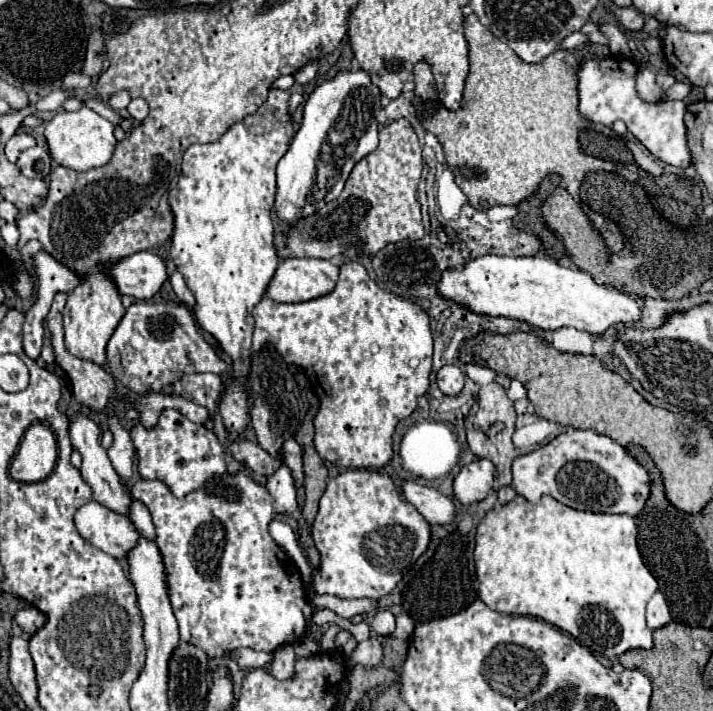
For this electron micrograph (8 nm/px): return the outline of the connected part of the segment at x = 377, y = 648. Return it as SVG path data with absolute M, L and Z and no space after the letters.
M368 638L356 646L348 664L362 664L362 666L376 666L382 662L382 644L378 638Z

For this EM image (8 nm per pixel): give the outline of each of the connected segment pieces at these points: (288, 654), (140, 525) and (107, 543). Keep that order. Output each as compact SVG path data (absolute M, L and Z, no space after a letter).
M282 646L274 652L274 662L272 662L270 672L276 680L290 680L296 674L294 664L296 664L296 656L294 656L292 646Z
M132 502L132 522L136 524L136 528L140 532L144 532L144 536L152 536L154 540L154 528L152 528L152 520L148 516L148 510L144 508L144 504L140 502Z
M94 500L76 510L74 524L84 540L114 558L124 558L124 552L136 544L134 524Z

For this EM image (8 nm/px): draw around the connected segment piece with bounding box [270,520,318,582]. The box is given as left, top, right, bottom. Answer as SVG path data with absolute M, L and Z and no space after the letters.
M274 520L274 522L270 524L270 534L272 534L272 538L280 544L280 548L294 560L298 572L302 574L302 580L304 580L304 582L310 582L312 576L314 576L318 570L308 564L308 558L304 556L302 548L298 546L298 540L296 540L294 530L292 530L286 522Z

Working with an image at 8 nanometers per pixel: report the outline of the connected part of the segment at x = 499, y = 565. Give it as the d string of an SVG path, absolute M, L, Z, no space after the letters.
M516 496L512 502L504 504L500 510L490 510L486 512L486 516L480 520L478 530L476 530L476 548L474 548L474 562L476 562L476 576L478 576L478 596L480 600L500 612L500 614L528 614L528 616L536 616L542 618L544 622L554 624L556 628L572 634L580 644L584 644L586 648L590 648L594 654L598 656L606 656L608 660L616 660L620 654L624 654L626 650L634 650L634 648L652 648L652 630L646 626L646 604L648 600L654 596L654 592L658 590L658 582L656 578L650 574L650 570L644 566L640 550L638 550L638 542L636 542L636 522L632 516L626 514L596 514L596 512L578 512L574 508L568 508L564 504L560 504L558 500L554 500L552 496L544 496L538 504L530 504L528 500L524 500L522 496Z

